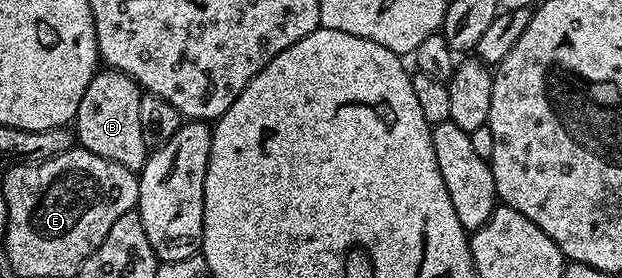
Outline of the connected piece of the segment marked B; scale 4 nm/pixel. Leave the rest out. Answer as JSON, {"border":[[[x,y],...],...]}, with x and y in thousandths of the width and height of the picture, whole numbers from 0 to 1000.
{"border":[[[166,241],[153,259],[148,295],[141,295],[141,324],[135,324],[135,353],[129,353],[122,421],[124,514],[148,554],[161,554],[161,568],[174,568],[220,622],[235,590],[238,558],[238,536],[232,511],[232,468],[225,453],[225,353],[230,338],[222,299],[212,281],[206,281],[206,266],[191,259],[188,245]]]}

